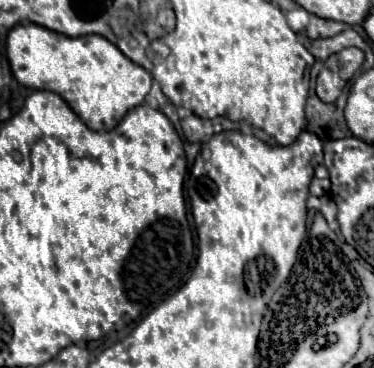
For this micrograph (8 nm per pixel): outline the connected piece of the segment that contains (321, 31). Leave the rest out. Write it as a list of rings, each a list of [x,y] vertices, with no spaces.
[[[311,16],[309,26],[307,26],[307,36],[309,36],[311,40],[315,40],[315,38],[329,38],[329,36],[339,34],[341,30],[345,30],[345,24],[341,24],[341,22],[323,20],[323,18]]]

